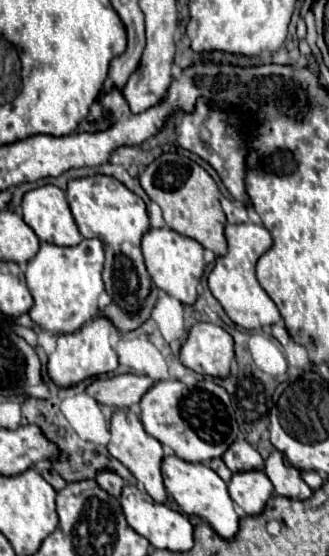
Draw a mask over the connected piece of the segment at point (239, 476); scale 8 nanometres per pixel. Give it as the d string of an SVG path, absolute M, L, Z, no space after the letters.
M244 471L232 475L228 491L232 501L238 503L246 515L260 515L274 493L274 485L264 471Z

